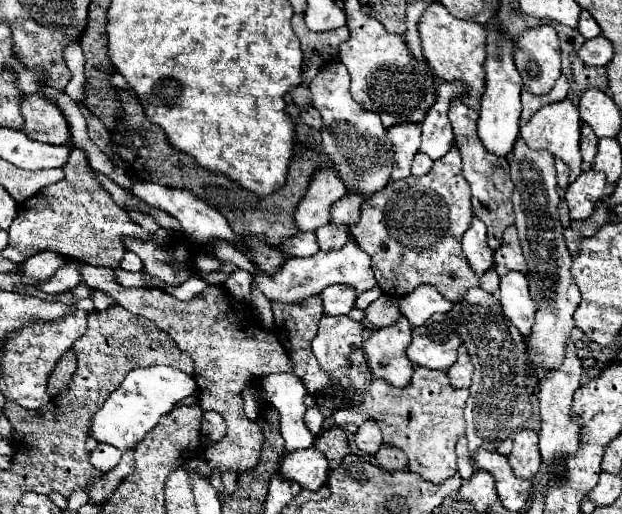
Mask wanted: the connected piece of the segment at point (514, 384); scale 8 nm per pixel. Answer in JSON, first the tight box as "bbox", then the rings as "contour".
{"bbox":[450,301,532,459],"contour":[[[460,301],[450,311],[458,323],[462,343],[468,347],[474,363],[474,377],[470,385],[470,399],[466,401],[464,417],[468,423],[466,439],[472,459],[476,449],[496,451],[500,441],[522,429],[532,417],[530,393],[526,389],[526,341],[518,329],[508,323],[502,307],[460,307]]]}

